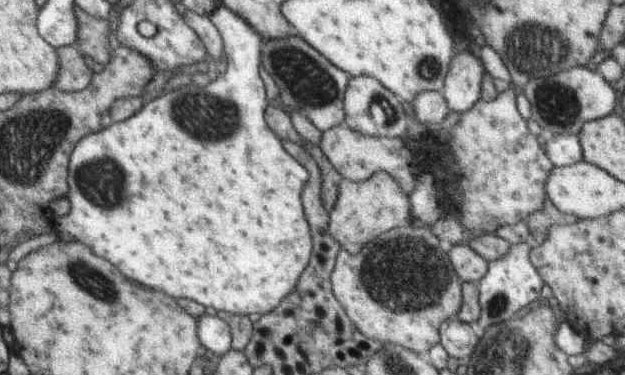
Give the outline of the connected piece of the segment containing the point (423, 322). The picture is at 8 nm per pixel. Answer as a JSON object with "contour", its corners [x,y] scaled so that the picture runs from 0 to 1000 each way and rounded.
{"contour":[[[653,589],[600,632],[571,680],[544,661],[528,733],[531,776],[555,832],[555,845],[584,899],[638,920],[672,947],[682,947],[704,912],[706,864],[738,824],[739,749],[702,643],[686,605],[661,605]]]}

